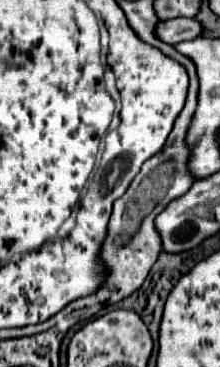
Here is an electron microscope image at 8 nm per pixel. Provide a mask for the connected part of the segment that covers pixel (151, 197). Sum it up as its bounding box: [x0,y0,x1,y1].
[77,17,199,321]

